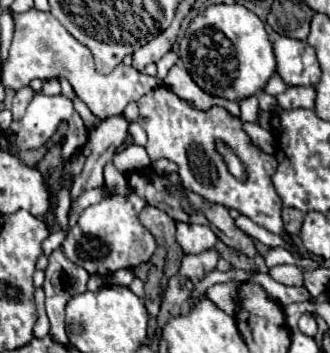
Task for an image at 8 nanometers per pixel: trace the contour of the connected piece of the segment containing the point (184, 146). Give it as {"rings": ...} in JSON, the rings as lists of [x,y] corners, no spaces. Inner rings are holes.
{"rings":[[[163,85],[143,95],[137,101],[137,105],[139,105],[139,125],[147,133],[145,149],[151,161],[157,161],[161,157],[175,161],[179,165],[179,177],[185,189],[205,197],[211,203],[237,209],[257,225],[265,227],[275,235],[281,235],[289,245],[293,245],[293,239],[285,231],[285,225],[281,219],[281,199],[275,193],[275,187],[271,181],[273,171],[277,171],[277,159],[263,153],[251,143],[247,133],[241,129],[241,121],[237,117],[233,117],[221,107],[213,107],[209,111],[197,111]],[[219,139],[225,141],[245,163],[245,169],[249,175],[245,183],[241,183],[227,171],[223,157],[215,151],[215,141]]]}

